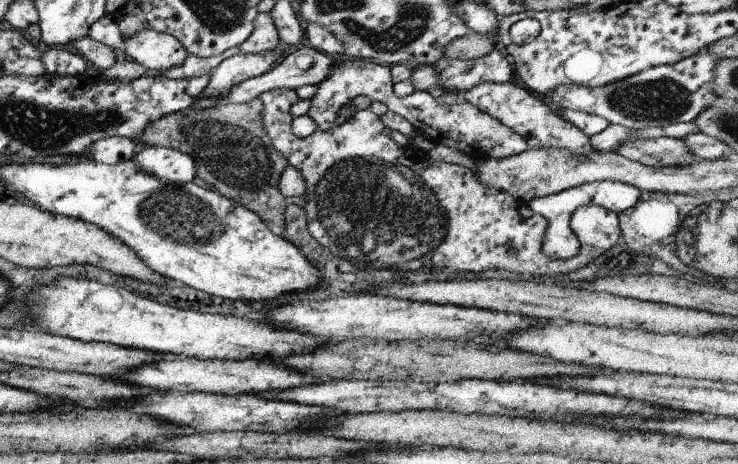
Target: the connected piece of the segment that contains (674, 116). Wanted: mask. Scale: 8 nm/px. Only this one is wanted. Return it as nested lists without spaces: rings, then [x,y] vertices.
[[[700,52],[670,65],[648,68],[605,86],[589,88],[583,85],[559,85],[548,95],[562,109],[594,114],[603,117],[608,123],[629,130],[686,123],[694,121],[718,97],[713,92],[713,79],[720,59],[711,53]]]

